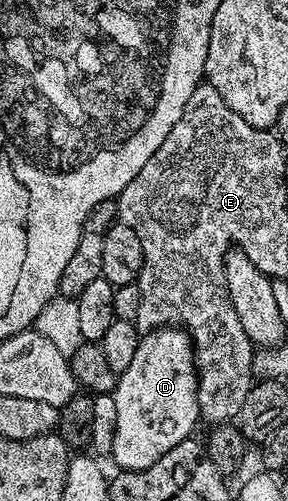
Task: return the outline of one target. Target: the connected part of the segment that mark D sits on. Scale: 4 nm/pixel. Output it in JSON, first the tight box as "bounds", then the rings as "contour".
{"bounds":[111,327,201,471],"contour":[[[180,327],[155,329],[152,333],[144,334],[135,351],[135,359],[131,359],[131,367],[120,373],[111,396],[115,399],[117,416],[115,443],[111,454],[111,460],[118,465],[116,468],[121,471],[139,471],[163,459],[171,447],[186,440],[181,434],[181,413],[193,413],[198,418],[201,415],[197,406],[197,363],[189,334]]]}

